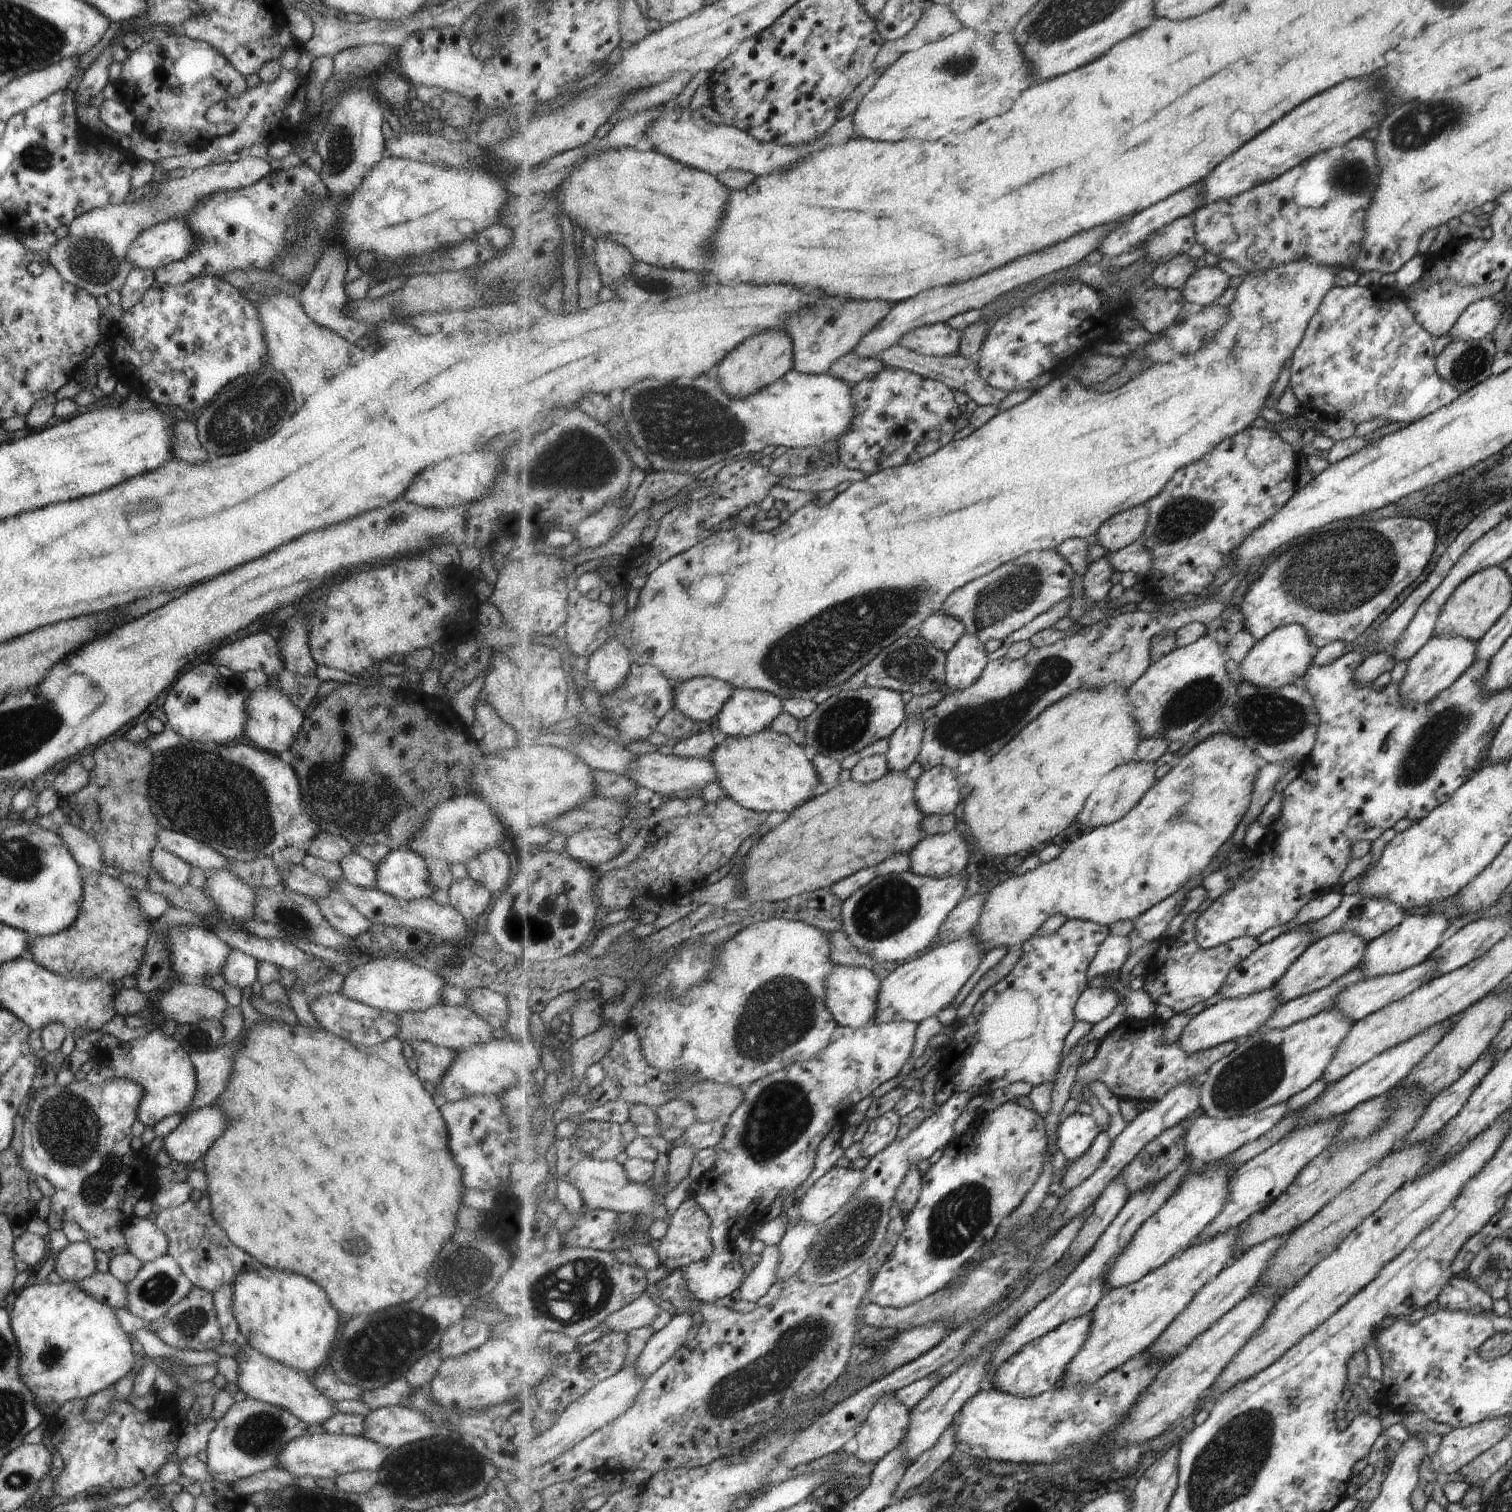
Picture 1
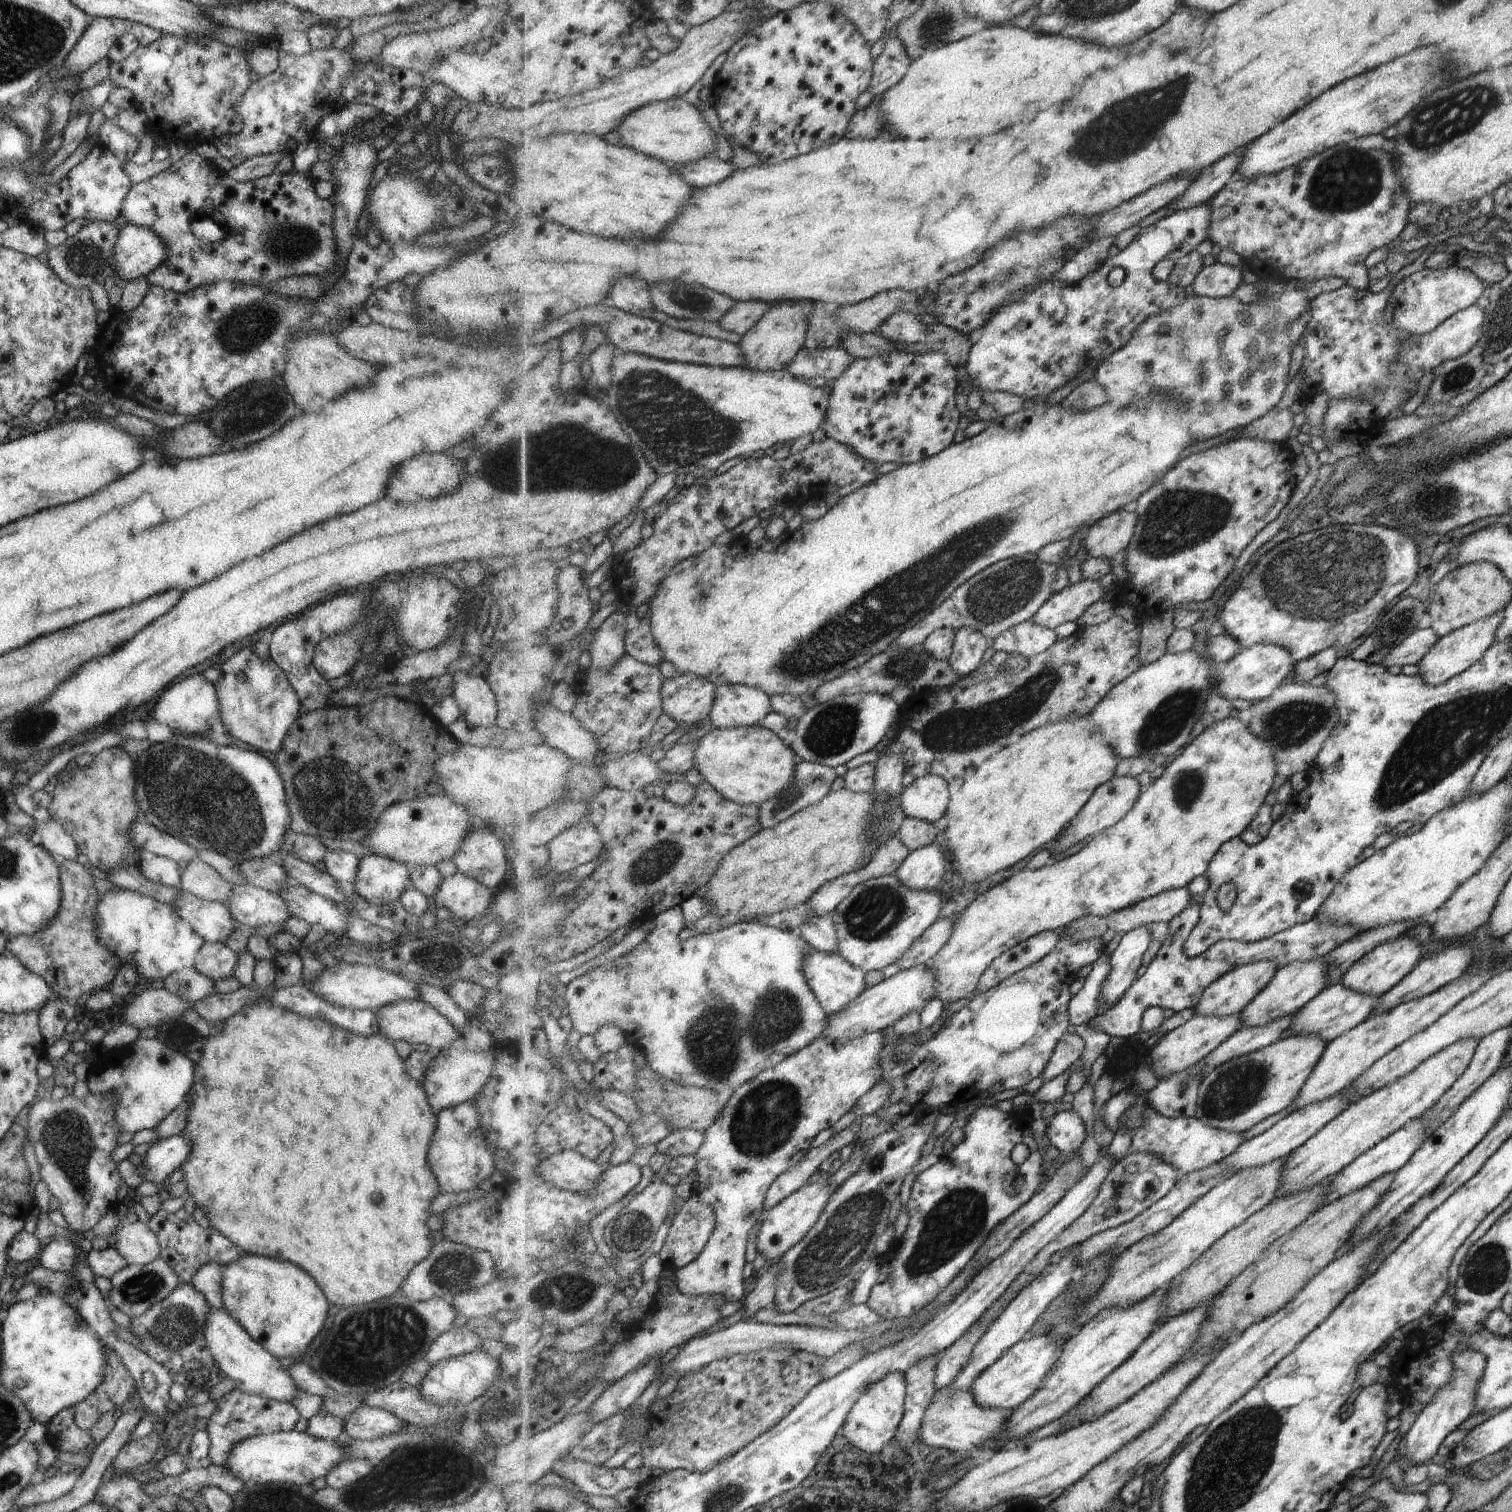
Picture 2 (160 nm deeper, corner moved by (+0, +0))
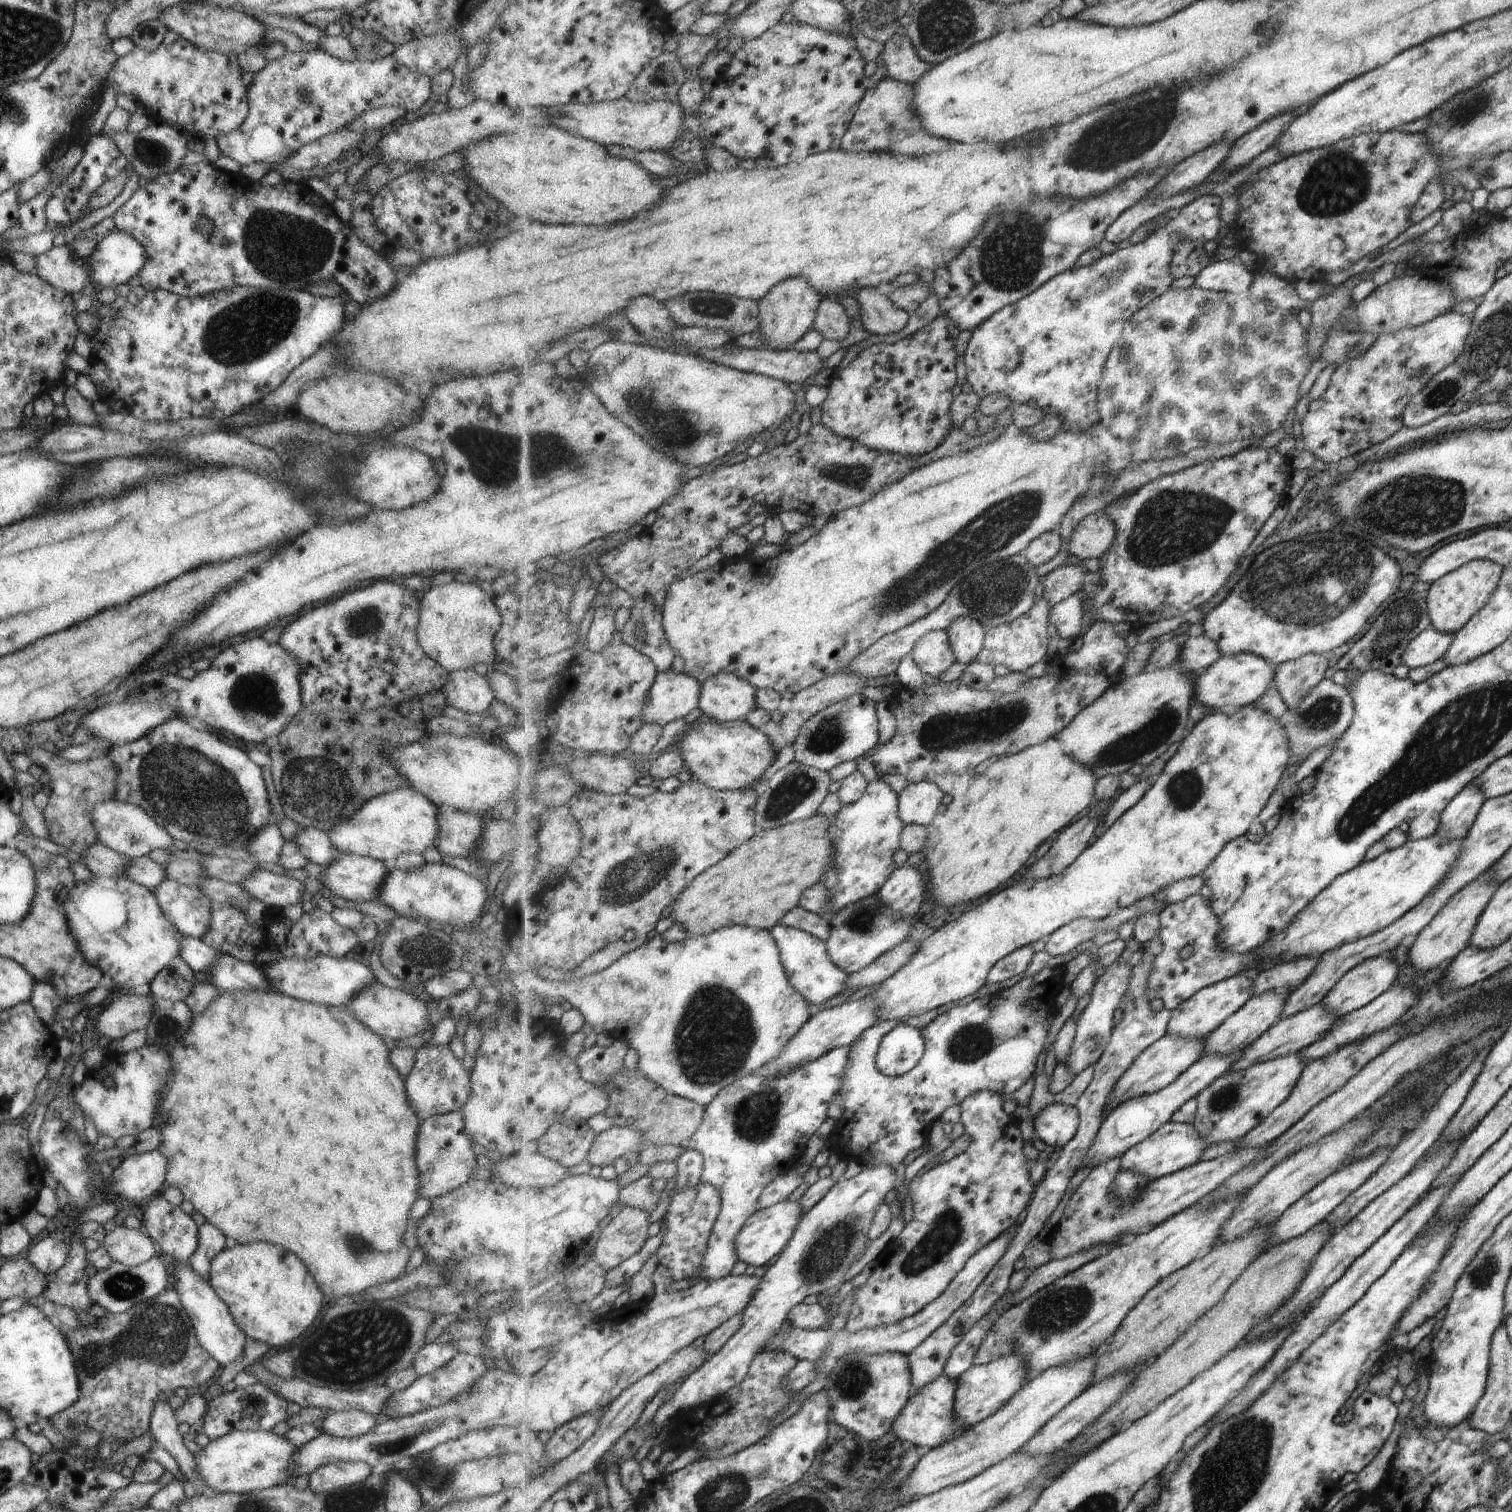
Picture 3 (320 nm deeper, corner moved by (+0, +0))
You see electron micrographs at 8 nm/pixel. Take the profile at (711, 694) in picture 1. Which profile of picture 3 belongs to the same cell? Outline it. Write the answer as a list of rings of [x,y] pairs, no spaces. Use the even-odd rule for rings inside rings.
[[[668,670],[658,673],[655,684],[645,697],[643,722],[665,726],[673,720],[679,720],[699,708],[701,694],[700,680],[685,672],[675,673]]]

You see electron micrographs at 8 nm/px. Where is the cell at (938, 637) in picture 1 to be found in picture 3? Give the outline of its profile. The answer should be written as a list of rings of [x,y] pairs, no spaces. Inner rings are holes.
[[[933,631],[920,638],[912,656],[919,670],[937,679],[958,660],[947,631]]]

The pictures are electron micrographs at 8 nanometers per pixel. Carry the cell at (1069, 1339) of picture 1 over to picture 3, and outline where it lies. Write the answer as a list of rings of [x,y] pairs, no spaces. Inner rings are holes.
[[[1011,1355],[984,1365],[973,1365],[966,1370],[957,1382],[954,1400],[954,1414],[963,1427],[972,1427],[1001,1410],[1029,1382],[1030,1367],[1024,1357]]]

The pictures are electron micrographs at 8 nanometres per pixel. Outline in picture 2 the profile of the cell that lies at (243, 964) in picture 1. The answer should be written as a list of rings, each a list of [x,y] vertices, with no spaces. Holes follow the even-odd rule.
[[[204,942],[194,956],[192,967],[203,976],[215,981],[230,976],[237,959],[236,953],[223,943]]]

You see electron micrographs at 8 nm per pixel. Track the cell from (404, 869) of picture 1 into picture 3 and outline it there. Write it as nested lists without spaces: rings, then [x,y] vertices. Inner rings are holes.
[[[341,853],[322,868],[318,881],[329,890],[331,896],[341,897],[352,902],[367,902],[367,900],[376,898],[378,888],[382,885],[388,870],[384,861],[353,853]]]

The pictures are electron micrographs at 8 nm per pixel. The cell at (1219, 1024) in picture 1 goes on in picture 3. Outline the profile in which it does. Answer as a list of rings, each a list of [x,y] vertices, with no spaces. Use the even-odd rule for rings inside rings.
[[[1165,1035],[1161,1040],[1149,1046],[1115,1085],[1107,1099],[1103,1120],[1107,1118],[1109,1113],[1113,1112],[1114,1108],[1117,1108],[1125,1101],[1159,1092],[1169,1086],[1170,1083],[1175,1082],[1176,1078],[1179,1078],[1205,1054],[1205,1048],[1205,1038],[1186,1039],[1171,1035]]]

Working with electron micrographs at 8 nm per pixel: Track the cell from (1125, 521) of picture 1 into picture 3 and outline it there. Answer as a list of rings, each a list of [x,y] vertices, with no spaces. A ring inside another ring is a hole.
[[[1103,510],[1086,516],[1076,526],[1066,548],[1069,555],[1081,560],[1100,559],[1107,554],[1115,541],[1117,541],[1117,527]]]

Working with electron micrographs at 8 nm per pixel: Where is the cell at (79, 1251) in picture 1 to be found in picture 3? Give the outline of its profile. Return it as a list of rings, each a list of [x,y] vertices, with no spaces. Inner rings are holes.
[[[51,1233],[33,1244],[26,1259],[35,1270],[46,1275],[57,1270],[65,1262],[68,1252],[69,1246]]]

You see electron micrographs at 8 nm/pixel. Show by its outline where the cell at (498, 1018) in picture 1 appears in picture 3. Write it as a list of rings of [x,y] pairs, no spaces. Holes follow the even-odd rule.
[[[459,968],[432,976],[423,982],[423,986],[432,999],[440,999],[461,992],[463,989],[472,988],[471,977],[472,974]]]

